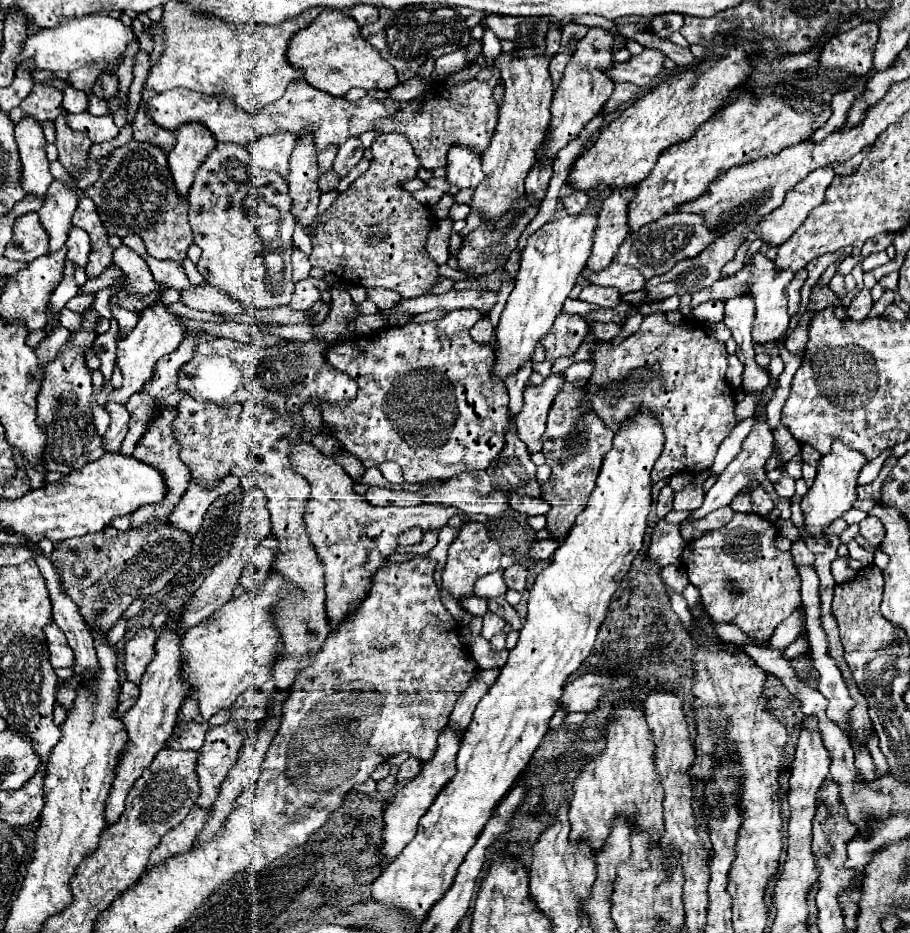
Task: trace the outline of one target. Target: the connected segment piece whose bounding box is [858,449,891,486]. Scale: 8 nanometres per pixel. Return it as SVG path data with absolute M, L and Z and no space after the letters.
M891 449L885 450L880 454L880 456L876 457L874 460L868 462L860 472L858 472L858 484L862 486L862 484L870 484L876 476L878 476L878 472L883 467L883 463L891 456Z

